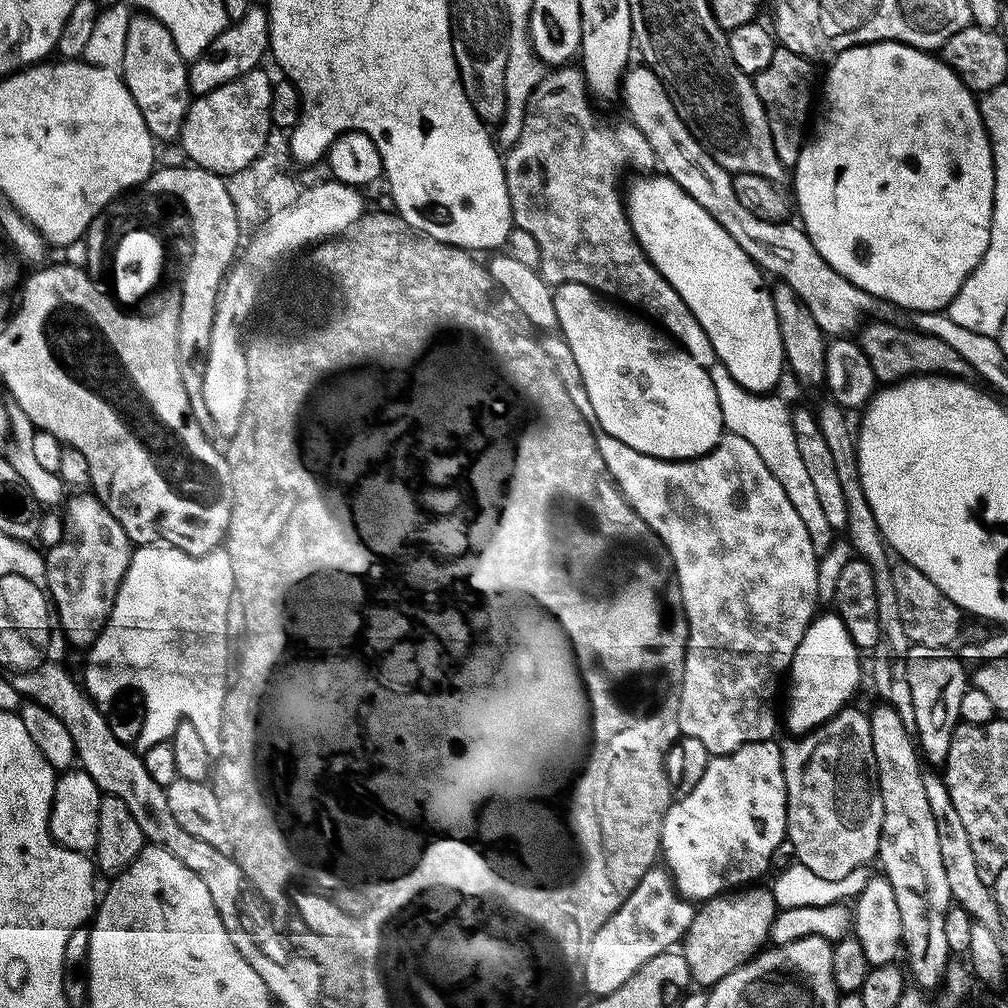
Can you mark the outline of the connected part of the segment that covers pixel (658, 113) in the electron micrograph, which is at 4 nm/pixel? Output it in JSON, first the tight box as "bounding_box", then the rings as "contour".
{"bounding_box":[618,66,876,338],"contour":[[[632,66],[625,71],[618,92],[621,97],[624,95],[624,108],[628,111],[626,114],[629,121],[639,129],[647,142],[650,143],[651,150],[656,155],[657,165],[663,167],[661,169],[665,172],[665,175],[682,186],[711,217],[714,217],[715,221],[734,238],[734,242],[737,242],[738,246],[755,262],[758,268],[770,276],[771,274],[778,276],[777,279],[790,285],[791,289],[798,294],[800,300],[810,310],[814,322],[818,323],[819,328],[824,331],[825,335],[840,338],[857,331],[859,326],[867,319],[865,317],[867,312],[872,311],[876,306],[875,297],[854,286],[848,279],[843,278],[837,271],[833,270],[830,264],[818,254],[817,248],[809,240],[808,233],[799,225],[788,224],[789,222],[784,220],[770,221],[758,218],[756,214],[750,213],[750,210],[747,210],[746,206],[738,201],[738,194],[735,193],[733,186],[733,175],[716,163],[704,147],[693,138],[692,132],[678,117],[678,112],[670,102],[668,91],[665,90],[658,74],[654,74],[654,70],[647,66],[639,67]]]}

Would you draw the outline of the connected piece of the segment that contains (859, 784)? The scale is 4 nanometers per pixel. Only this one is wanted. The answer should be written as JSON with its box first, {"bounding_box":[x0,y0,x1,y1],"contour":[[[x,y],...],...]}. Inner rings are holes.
{"bounding_box":[780,707,884,880],"contour":[[[852,707],[841,708],[812,732],[803,733],[799,738],[788,738],[792,740],[783,741],[780,750],[788,803],[786,840],[789,845],[792,843],[799,864],[806,866],[806,870],[814,870],[814,874],[823,880],[846,878],[846,874],[871,865],[871,860],[873,863],[877,859],[880,850],[884,811],[869,713]]]}

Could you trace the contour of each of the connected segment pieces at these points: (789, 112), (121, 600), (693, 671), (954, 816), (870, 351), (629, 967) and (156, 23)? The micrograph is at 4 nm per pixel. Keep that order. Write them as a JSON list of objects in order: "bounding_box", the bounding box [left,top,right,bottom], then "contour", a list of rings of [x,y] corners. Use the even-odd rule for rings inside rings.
[{"bounding_box":[753,46,814,166],"contour":[[[778,46],[770,64],[755,75],[753,81],[768,119],[770,138],[774,138],[774,154],[778,154],[778,158],[786,166],[794,166],[798,162],[806,143],[806,133],[810,128],[808,114],[814,88],[812,68],[814,68],[813,63],[804,56]],[[804,131],[806,131],[805,136]]]},{"bounding_box":[83,544,236,756],"contour":[[[159,544],[140,546],[131,553],[128,559],[128,567],[124,571],[124,577],[120,582],[120,589],[116,594],[116,600],[112,603],[112,612],[108,615],[108,621],[100,631],[100,636],[87,649],[88,665],[84,668],[83,687],[88,696],[100,706],[111,705],[117,699],[123,688],[137,688],[144,695],[142,707],[144,709],[144,725],[142,734],[138,734],[135,747],[140,750],[148,749],[155,744],[167,741],[174,734],[174,730],[179,726],[180,721],[189,720],[194,722],[194,727],[198,729],[198,735],[202,737],[202,742],[206,750],[213,756],[219,756],[222,750],[222,710],[224,709],[224,699],[230,687],[230,672],[228,676],[228,611],[234,608],[234,593],[236,590],[236,579],[234,578],[234,566],[228,553],[227,547],[215,548],[213,552],[207,552],[205,556],[191,556],[177,548],[169,548]]]},{"bounding_box":[596,431,818,756],"contour":[[[602,431],[596,432],[596,445],[602,454],[602,462],[606,462],[608,472],[612,475],[612,480],[628,505],[650,526],[650,530],[655,532],[661,544],[664,545],[667,555],[672,556],[672,564],[676,567],[674,580],[680,583],[680,592],[684,595],[682,607],[684,616],[688,620],[688,649],[684,659],[684,676],[680,680],[680,705],[678,706],[678,726],[683,735],[690,738],[698,738],[702,746],[712,756],[725,756],[734,750],[738,750],[747,744],[762,742],[773,739],[777,734],[776,720],[778,724],[778,712],[772,709],[772,695],[776,692],[776,687],[781,687],[782,674],[787,673],[792,666],[792,659],[798,650],[798,642],[806,634],[806,630],[812,625],[818,609],[818,554],[810,542],[810,534],[806,534],[806,526],[802,523],[802,518],[798,518],[798,513],[794,511],[794,506],[790,506],[790,498],[786,498],[786,490],[782,490],[782,482],[770,474],[766,462],[762,462],[758,450],[746,442],[746,438],[725,434],[721,436],[719,442],[712,447],[705,456],[696,456],[693,460],[659,460],[653,456],[643,456],[638,450],[626,446],[626,442],[618,442],[610,434]]]},{"bounding_box":[924,771,1000,929],"contour":[[[925,771],[924,785],[926,799],[930,802],[930,814],[934,814],[934,826],[938,830],[938,847],[942,853],[942,866],[946,870],[946,882],[950,882],[950,894],[953,901],[972,916],[973,921],[990,929],[997,927],[1000,920],[1000,904],[996,901],[993,889],[982,882],[978,874],[978,866],[974,862],[974,849],[970,846],[970,834],[966,834],[966,825],[961,821],[954,802],[950,802],[948,788],[944,784],[943,775]]]},{"bounding_box":[858,320,969,386],"contour":[[[876,320],[873,324],[865,323],[858,332],[858,343],[861,350],[870,358],[877,381],[887,386],[898,380],[906,380],[909,376],[954,376],[964,378],[969,375],[968,363],[942,338],[934,338],[925,332],[918,332],[911,326],[903,328],[900,324],[887,324],[884,320]]]},{"bounding_box":[584,866,695,998],"contour":[[[653,866],[640,879],[638,887],[628,896],[627,902],[591,935],[591,946],[587,952],[584,974],[587,990],[592,991],[591,995],[596,998],[618,990],[618,986],[622,986],[626,979],[636,973],[638,966],[644,965],[658,953],[669,951],[683,939],[689,930],[690,923],[693,922],[695,909],[691,901],[685,900],[676,891],[675,884],[672,883],[667,871],[663,867]]]},{"bounding_box":[120,12,192,141],"contour":[[[145,12],[131,15],[120,72],[135,104],[142,111],[147,129],[159,141],[173,141],[179,137],[180,128],[192,100],[187,65],[187,61],[179,54],[174,44],[173,36],[160,20]]]}]

